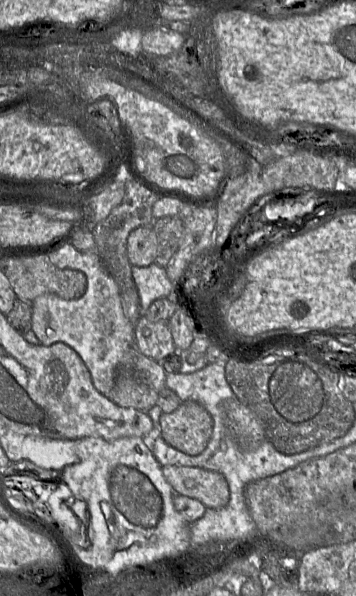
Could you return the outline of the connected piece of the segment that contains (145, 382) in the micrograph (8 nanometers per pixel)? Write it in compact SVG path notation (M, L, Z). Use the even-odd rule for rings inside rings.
M132 347L118 365L109 399L120 407L148 412L164 387L166 372L161 363Z

